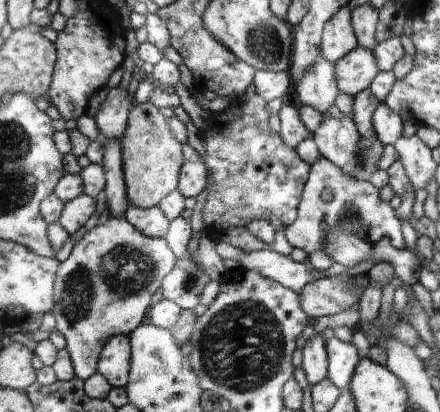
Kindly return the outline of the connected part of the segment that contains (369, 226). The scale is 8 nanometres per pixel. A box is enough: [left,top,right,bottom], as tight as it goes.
[286,157,407,256]

